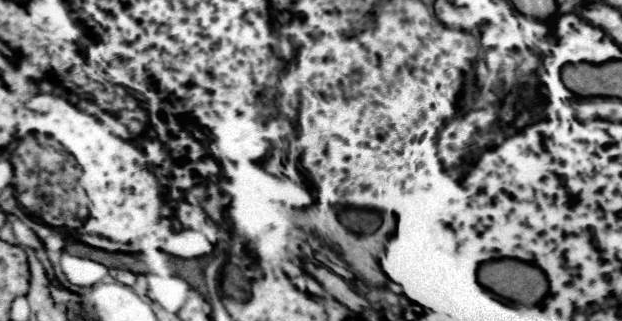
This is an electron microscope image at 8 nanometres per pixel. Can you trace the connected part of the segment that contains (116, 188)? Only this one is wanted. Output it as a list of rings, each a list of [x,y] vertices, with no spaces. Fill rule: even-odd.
[[[39,93],[23,103],[23,119],[17,121],[23,133],[45,133],[55,137],[81,167],[81,185],[89,195],[89,217],[85,233],[111,241],[129,243],[161,217],[161,195],[155,175],[145,163],[145,155],[129,141],[111,135],[95,117],[79,111],[63,97]]]

